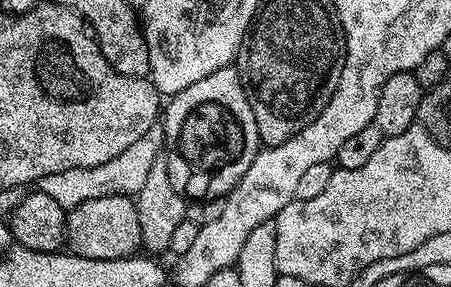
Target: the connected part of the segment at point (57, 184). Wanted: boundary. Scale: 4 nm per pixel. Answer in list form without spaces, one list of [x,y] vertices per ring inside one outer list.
[[[156,124],[149,128],[149,132],[145,132],[145,136],[141,136],[141,140],[129,144],[129,148],[121,152],[121,156],[113,156],[113,160],[105,164],[45,176],[37,183],[38,193],[53,196],[53,200],[57,200],[57,204],[61,204],[64,211],[72,210],[77,204],[85,204],[85,200],[97,200],[110,194],[134,196],[141,192],[145,179],[149,176],[149,168],[153,168],[153,160],[160,158],[163,149],[163,128],[162,125]]]

